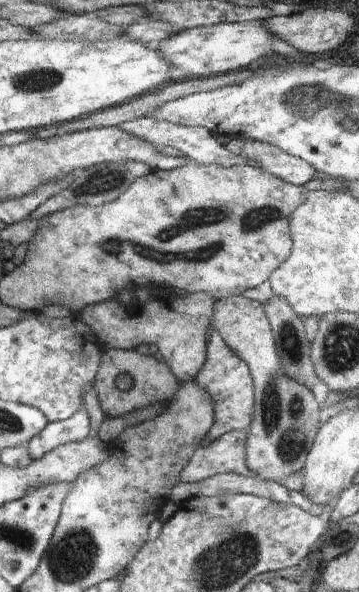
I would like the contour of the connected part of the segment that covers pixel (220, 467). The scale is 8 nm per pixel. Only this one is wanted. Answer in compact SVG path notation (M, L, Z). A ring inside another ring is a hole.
M231 430L223 434L221 438L211 440L207 447L198 446L193 457L181 473L181 482L198 482L218 473L231 472L244 476L255 476L246 464L246 430Z

